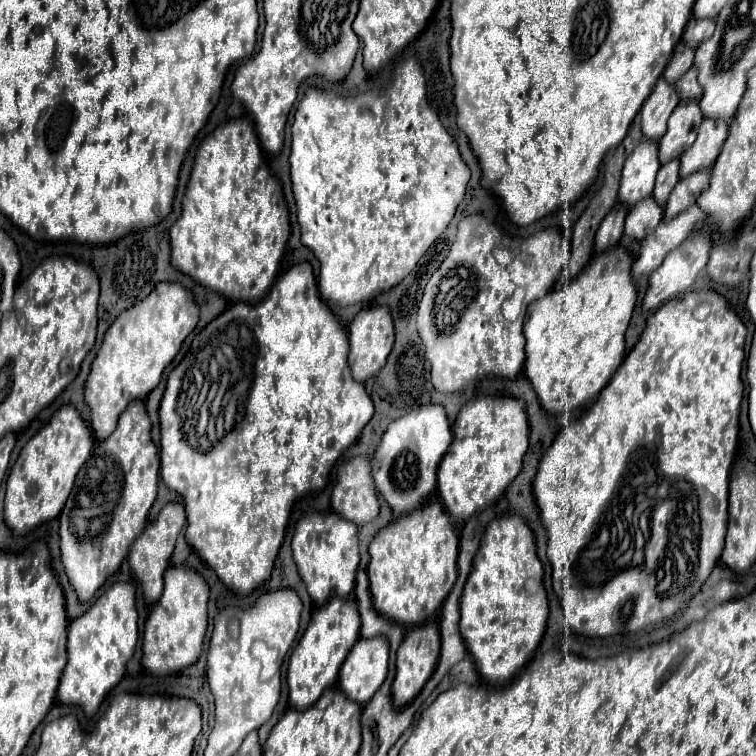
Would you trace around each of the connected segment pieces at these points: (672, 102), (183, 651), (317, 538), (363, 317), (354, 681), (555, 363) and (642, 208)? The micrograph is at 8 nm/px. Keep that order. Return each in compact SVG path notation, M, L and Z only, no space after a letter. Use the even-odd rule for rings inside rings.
M659 79L653 93L647 97L641 109L641 127L645 139L659 141L667 131L667 119L679 103L679 95L673 85Z
M169 567L165 571L165 589L145 623L141 665L149 675L171 675L197 663L207 631L209 587L205 579L187 567Z
M307 513L291 541L293 559L297 563L299 575L307 587L309 597L317 607L325 605L331 597L351 597L355 585L355 571L359 565L359 545L357 545L357 525L335 513Z
M369 307L369 309L363 309L355 319L353 323L349 325L349 343L351 343L351 349L349 349L349 365L351 365L351 373L353 373L353 379L355 381L365 381L369 377L375 377L391 349L393 349L393 343L395 343L395 329L393 329L393 317L389 313L387 307Z
M361 637L339 671L339 687L343 693L351 701L365 705L387 677L387 659L389 641L385 637Z
M621 247L609 249L595 255L573 283L527 307L523 371L545 411L566 413L585 401L595 401L623 363L623 337L637 301L631 263L631 253Z
M647 197L647 201L639 201L639 205L629 209L625 221L625 235L633 241L641 241L659 225L661 217L663 217L661 205L657 205L653 197Z

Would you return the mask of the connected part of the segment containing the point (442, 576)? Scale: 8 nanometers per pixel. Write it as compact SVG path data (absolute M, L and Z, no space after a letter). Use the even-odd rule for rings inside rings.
M429 503L413 513L401 515L383 531L379 531L369 545L371 561L367 565L369 589L373 597L373 607L377 609L377 613L383 613L383 617L407 627L433 619L439 613L441 603L445 601L447 593L451 591L457 579L457 547L459 547L459 541L457 541L451 517L445 513L445 509L439 503Z

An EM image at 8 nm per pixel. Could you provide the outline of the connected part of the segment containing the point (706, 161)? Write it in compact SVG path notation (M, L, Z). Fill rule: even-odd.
M703 119L695 143L679 159L681 177L687 177L701 169L711 169L711 165L715 163L715 157L719 155L727 139L727 133L729 133L729 123L719 119Z

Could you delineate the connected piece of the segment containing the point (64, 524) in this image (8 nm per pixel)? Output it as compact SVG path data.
M133 401L119 415L117 429L99 443L77 473L69 499L59 515L61 563L81 603L89 601L129 553L135 537L147 525L147 513L157 497L159 451L151 441L151 421L143 401Z

